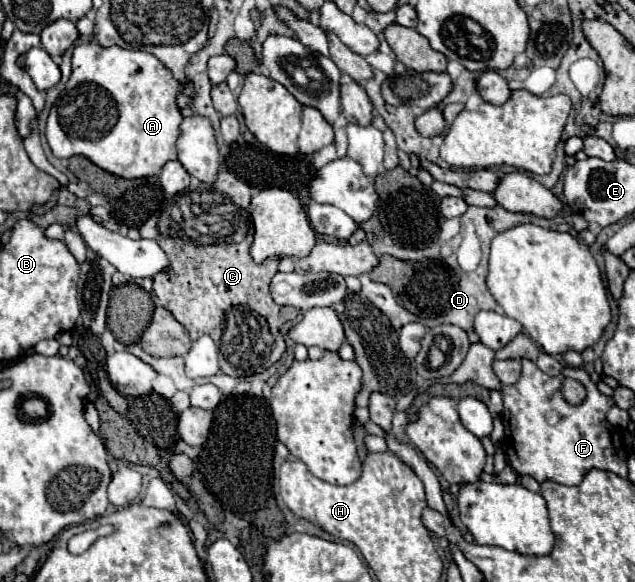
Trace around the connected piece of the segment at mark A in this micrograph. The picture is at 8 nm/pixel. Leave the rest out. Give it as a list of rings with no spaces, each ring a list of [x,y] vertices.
[[[93,41],[77,45],[67,89],[47,119],[47,143],[59,159],[83,155],[123,179],[159,175],[167,161],[177,159],[175,141],[183,121],[175,103],[177,93],[193,97],[193,85],[179,85],[151,53],[117,45],[101,47]]]

